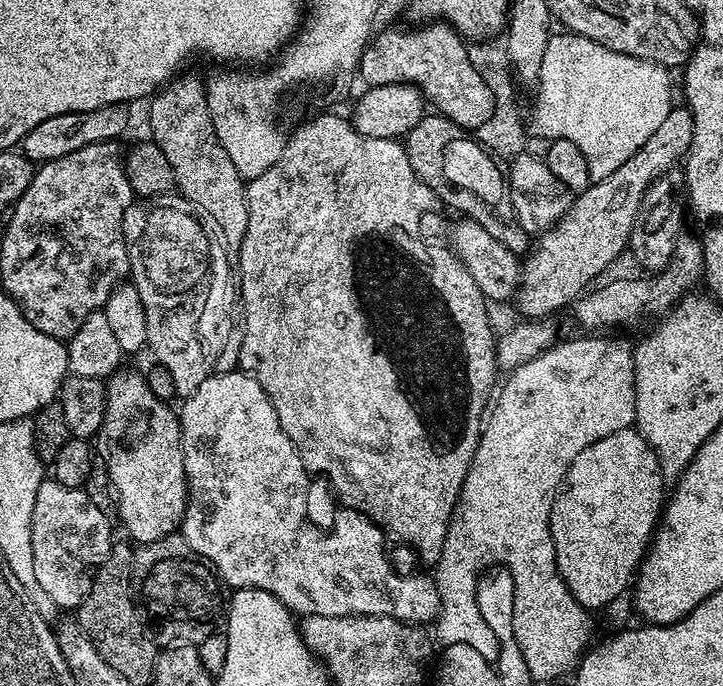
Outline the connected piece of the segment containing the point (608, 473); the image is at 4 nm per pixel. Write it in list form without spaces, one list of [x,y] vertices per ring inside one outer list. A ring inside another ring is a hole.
[[[635,427],[623,428],[614,434],[603,436],[602,439],[590,446],[586,446],[586,450],[582,450],[582,454],[578,454],[578,458],[574,458],[574,462],[568,467],[568,472],[564,476],[564,483],[560,491],[552,499],[550,530],[552,531],[552,545],[556,555],[558,574],[561,575],[562,581],[569,588],[570,594],[584,608],[589,610],[595,610],[595,608],[607,609],[609,604],[614,602],[616,598],[625,595],[629,591],[630,585],[633,583],[634,577],[646,555],[646,549],[651,545],[657,523],[662,516],[662,509],[666,503],[666,488],[664,492],[664,483],[666,483],[666,477],[664,471],[660,469],[660,463],[654,454],[654,450],[648,445],[646,438],[640,436]]]

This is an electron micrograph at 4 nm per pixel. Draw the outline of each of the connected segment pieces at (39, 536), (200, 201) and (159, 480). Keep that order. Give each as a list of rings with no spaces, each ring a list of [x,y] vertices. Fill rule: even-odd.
[[[51,478],[40,483],[34,498],[30,542],[34,546],[34,573],[38,586],[53,605],[76,610],[90,594],[96,569],[108,559],[112,550],[112,523],[90,498],[86,498],[83,488],[62,486]]]
[[[177,75],[151,97],[148,108],[148,128],[153,144],[166,154],[170,170],[174,170],[179,195],[194,202],[216,223],[229,249],[239,249],[246,238],[248,225],[248,194],[246,181],[238,174],[230,154],[222,150],[222,142],[214,134],[214,126],[208,109],[206,84],[196,76]]]
[[[117,370],[107,377],[106,387],[104,389],[104,426],[102,429],[102,437],[104,436],[104,448],[108,451],[108,461],[106,467],[108,476],[112,480],[112,490],[116,494],[116,510],[118,520],[124,523],[124,528],[133,536],[131,539],[137,545],[149,544],[155,540],[161,540],[167,536],[173,535],[180,527],[180,521],[184,518],[184,508],[188,504],[188,480],[184,477],[184,451],[180,449],[180,417],[175,411],[171,412],[169,405],[165,401],[154,398],[154,394],[150,391],[147,379],[143,375],[140,376],[136,372],[124,372],[125,370]]]

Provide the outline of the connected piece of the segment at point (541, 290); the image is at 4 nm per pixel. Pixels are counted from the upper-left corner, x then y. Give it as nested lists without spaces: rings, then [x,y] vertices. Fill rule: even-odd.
[[[684,106],[673,107],[666,114],[666,122],[614,174],[589,183],[589,188],[575,197],[570,211],[552,228],[539,233],[540,245],[537,248],[535,245],[523,257],[520,286],[514,297],[521,317],[548,318],[559,308],[567,309],[592,284],[595,276],[602,275],[623,252],[625,255],[646,190],[656,177],[687,153],[691,141],[691,112]]]

